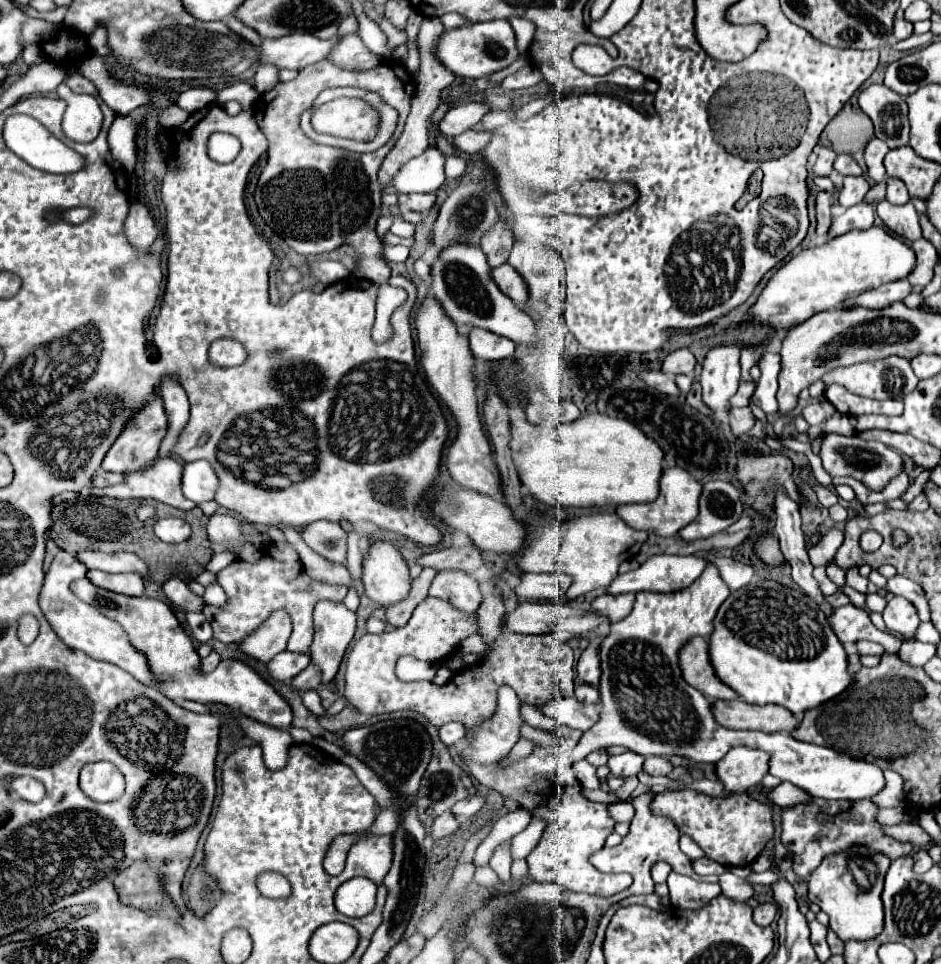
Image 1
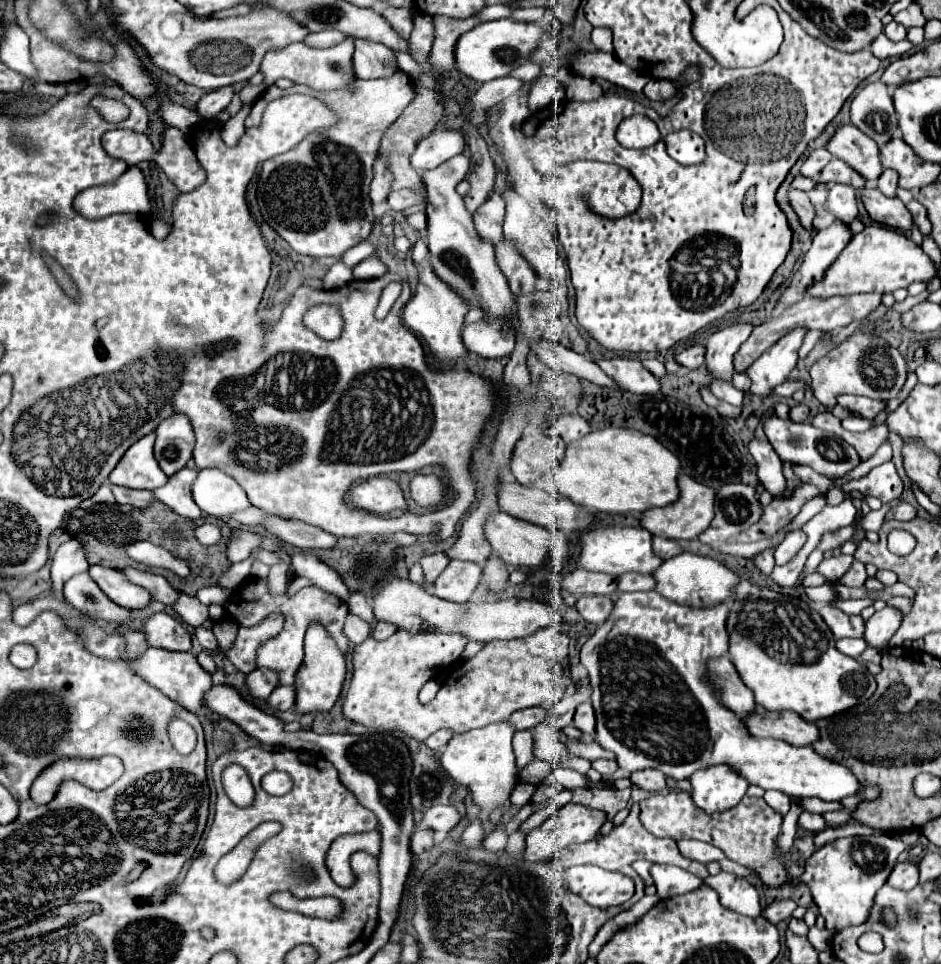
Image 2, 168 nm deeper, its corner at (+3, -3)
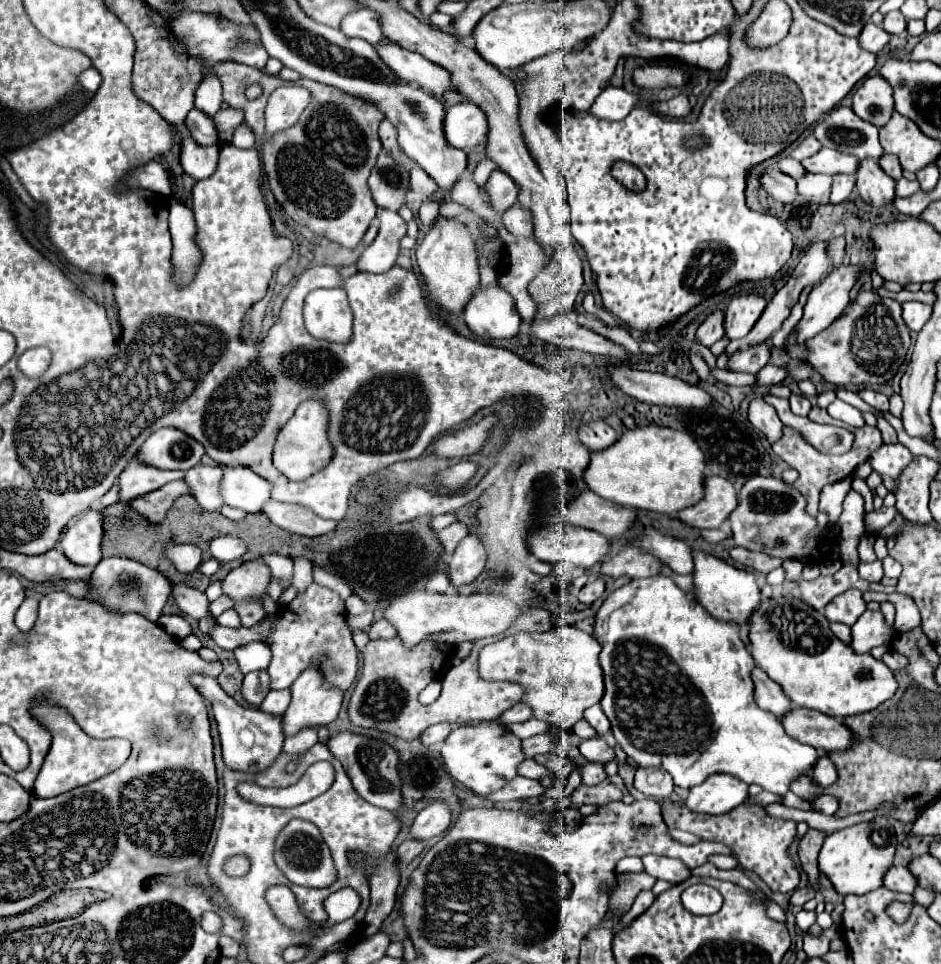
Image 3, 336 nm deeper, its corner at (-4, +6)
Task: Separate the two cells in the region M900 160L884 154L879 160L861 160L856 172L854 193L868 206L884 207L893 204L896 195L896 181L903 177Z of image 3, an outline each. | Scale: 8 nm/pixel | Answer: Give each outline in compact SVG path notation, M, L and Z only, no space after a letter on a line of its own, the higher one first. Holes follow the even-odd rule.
M884 154L883 157L879 159L879 164L883 171L890 175L894 181L899 181L899 179L903 177L903 170L901 169L900 160L897 160L896 156Z
M861 160L854 193L870 208L884 207L893 204L897 197L896 181L883 171L879 160Z

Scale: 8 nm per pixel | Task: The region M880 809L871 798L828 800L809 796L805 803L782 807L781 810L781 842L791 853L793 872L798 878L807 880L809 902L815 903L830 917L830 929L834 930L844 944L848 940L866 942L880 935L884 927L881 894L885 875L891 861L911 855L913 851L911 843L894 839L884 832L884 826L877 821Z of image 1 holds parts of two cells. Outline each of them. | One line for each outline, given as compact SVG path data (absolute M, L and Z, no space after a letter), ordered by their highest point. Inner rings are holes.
M809 796L805 803L782 807L781 842L791 853L795 875L807 880L812 871L822 863L825 856L841 853L852 846L866 846L887 855L894 861L897 857L911 855L912 844L894 839L884 832L877 816L881 807L871 798L855 800L828 800Z
M852 846L841 853L825 856L822 863L807 878L809 902L815 903L830 917L830 929L834 930L838 939L841 939L844 944L848 943L848 940L866 942L876 938L882 932L884 912L881 894L890 864L891 859L888 859L888 856L883 853L866 846Z

